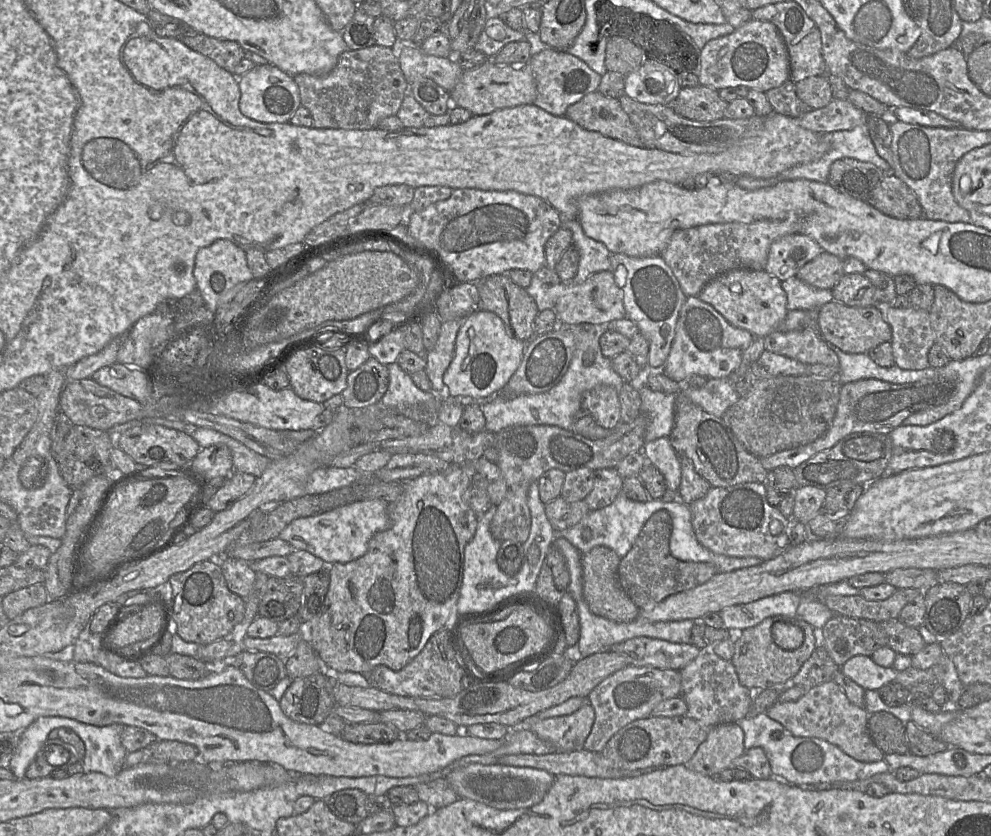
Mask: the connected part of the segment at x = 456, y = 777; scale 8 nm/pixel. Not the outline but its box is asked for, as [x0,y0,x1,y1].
[434,763,555,809]

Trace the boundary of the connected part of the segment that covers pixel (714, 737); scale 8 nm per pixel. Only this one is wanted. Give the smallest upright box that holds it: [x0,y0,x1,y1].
[687,724,745,776]

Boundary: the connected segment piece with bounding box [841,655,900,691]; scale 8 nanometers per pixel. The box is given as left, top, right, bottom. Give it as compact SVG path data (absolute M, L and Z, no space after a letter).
M857 655L842 665L841 672L865 690L878 691L883 685L894 681L900 671L880 666L869 656Z

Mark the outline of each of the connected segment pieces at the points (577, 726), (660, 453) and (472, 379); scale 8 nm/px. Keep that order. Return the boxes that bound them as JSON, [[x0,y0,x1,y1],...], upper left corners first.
[[522,702,595,752],[641,437,681,502],[443,309,525,401]]

